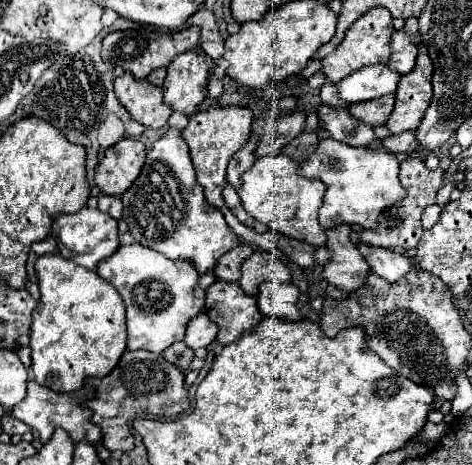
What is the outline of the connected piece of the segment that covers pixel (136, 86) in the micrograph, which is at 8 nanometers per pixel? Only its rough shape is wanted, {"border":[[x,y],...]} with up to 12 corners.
{"border":[[131,73],[115,95],[137,123],[165,127],[173,113],[163,89]]}

